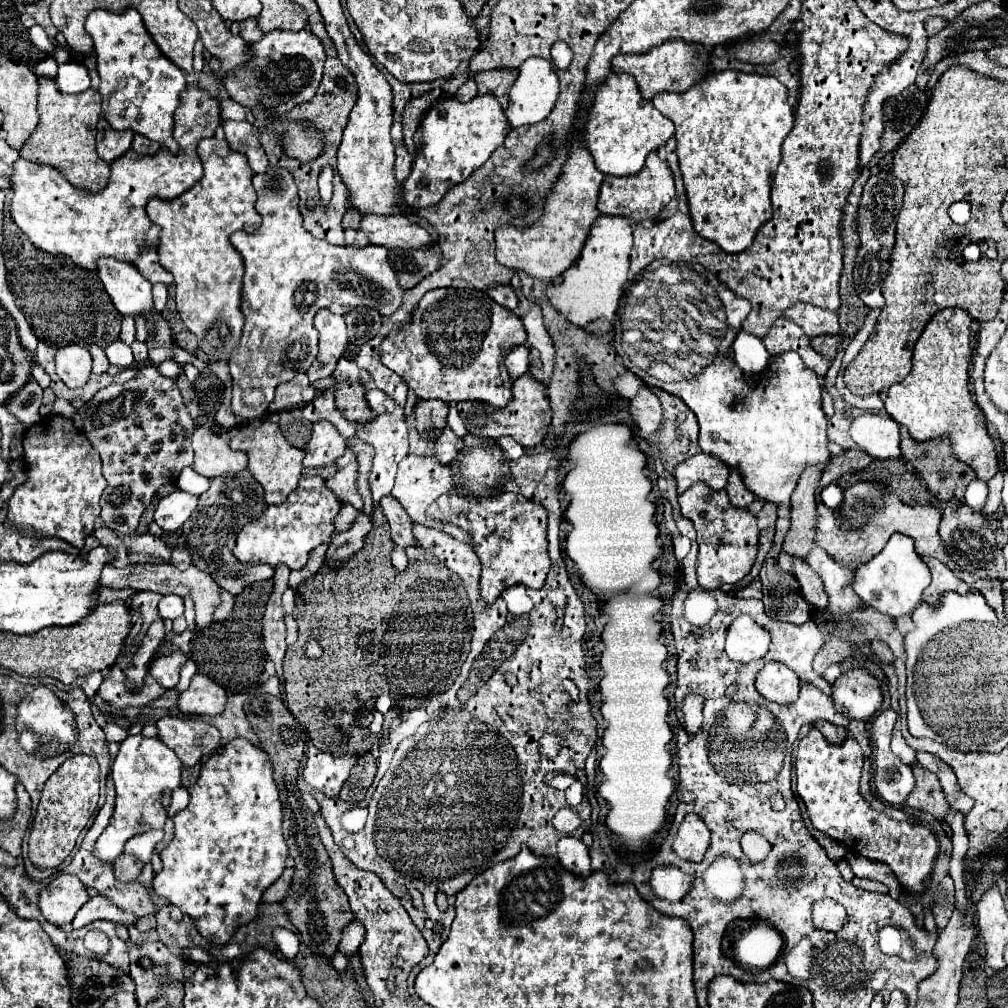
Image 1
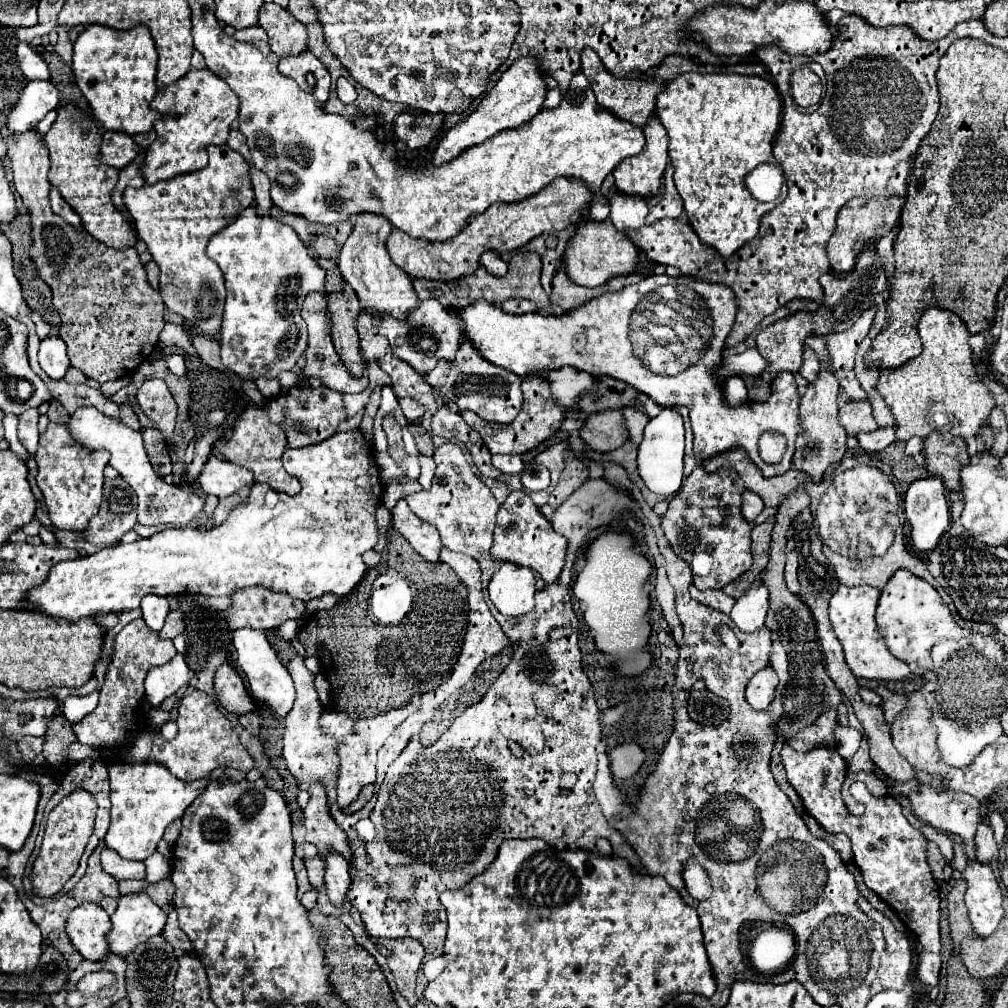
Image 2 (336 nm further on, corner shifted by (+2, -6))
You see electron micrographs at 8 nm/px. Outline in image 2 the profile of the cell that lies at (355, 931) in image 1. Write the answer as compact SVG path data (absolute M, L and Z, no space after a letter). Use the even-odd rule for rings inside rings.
M331 853L327 859L327 871L325 871L325 887L327 887L327 897L335 907L339 907L341 901L347 901L347 893L351 887L349 879L349 863L341 859L341 855Z

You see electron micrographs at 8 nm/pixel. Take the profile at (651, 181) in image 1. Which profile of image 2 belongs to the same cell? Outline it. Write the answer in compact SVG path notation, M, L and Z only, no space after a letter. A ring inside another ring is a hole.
M651 117L643 127L647 143L643 151L619 163L613 171L615 187L623 195L637 195L643 199L659 195L661 177L667 165L667 131L657 117Z

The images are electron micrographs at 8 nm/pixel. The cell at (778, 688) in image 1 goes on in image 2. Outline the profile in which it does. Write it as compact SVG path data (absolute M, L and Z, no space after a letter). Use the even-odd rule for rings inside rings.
M765 667L761 671L757 671L745 691L745 697L749 701L749 705L757 711L765 711L769 709L769 705L775 699L775 689L777 689L777 673L771 667Z

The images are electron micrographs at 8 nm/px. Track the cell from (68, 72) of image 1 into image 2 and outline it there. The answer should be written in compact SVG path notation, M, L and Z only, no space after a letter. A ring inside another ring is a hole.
M29 81L17 105L7 117L7 127L13 131L27 131L35 127L51 109L59 105L59 89L47 81Z

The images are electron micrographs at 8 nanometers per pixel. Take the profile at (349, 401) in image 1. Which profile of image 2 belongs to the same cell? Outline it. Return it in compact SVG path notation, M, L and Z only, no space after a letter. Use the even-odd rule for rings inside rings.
M345 285L341 291L327 295L327 299L329 299L329 315L333 319L331 337L335 343L335 351L347 365L347 371L353 377L359 377L365 371L365 361L361 357L357 335L357 315L361 311L359 299L349 285Z

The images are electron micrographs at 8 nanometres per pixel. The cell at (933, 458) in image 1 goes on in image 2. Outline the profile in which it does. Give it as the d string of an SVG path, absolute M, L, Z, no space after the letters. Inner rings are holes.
M941 431L931 433L925 439L923 455L925 455L925 469L931 475L941 477L947 491L961 491L961 477L959 469L969 463L967 443L963 441L963 455L961 455L961 443L953 435L945 435Z

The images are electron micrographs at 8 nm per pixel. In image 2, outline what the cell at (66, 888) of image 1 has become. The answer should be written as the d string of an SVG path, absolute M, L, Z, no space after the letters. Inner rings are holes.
M79 903L67 919L67 935L75 949L91 961L105 959L109 945L105 933L111 929L109 915L95 903Z

